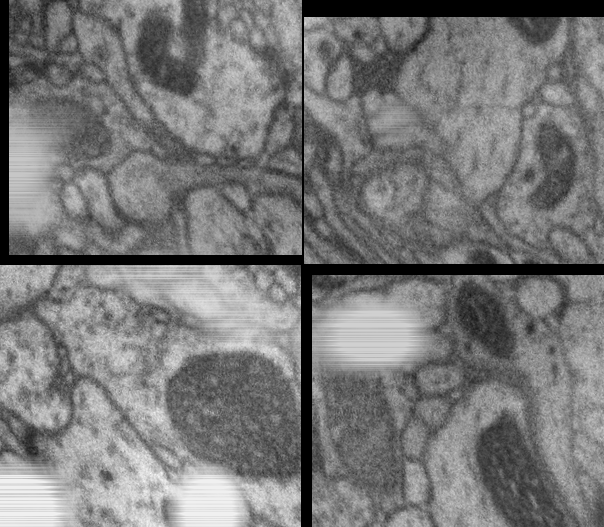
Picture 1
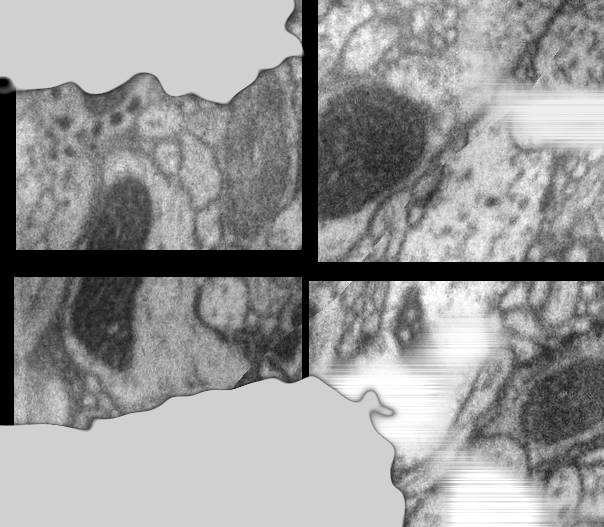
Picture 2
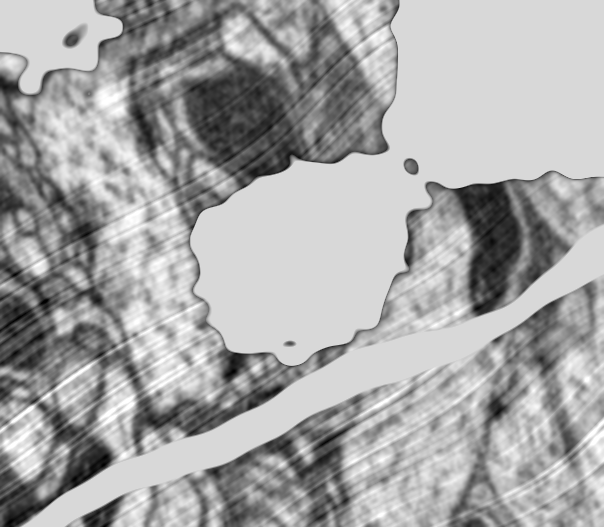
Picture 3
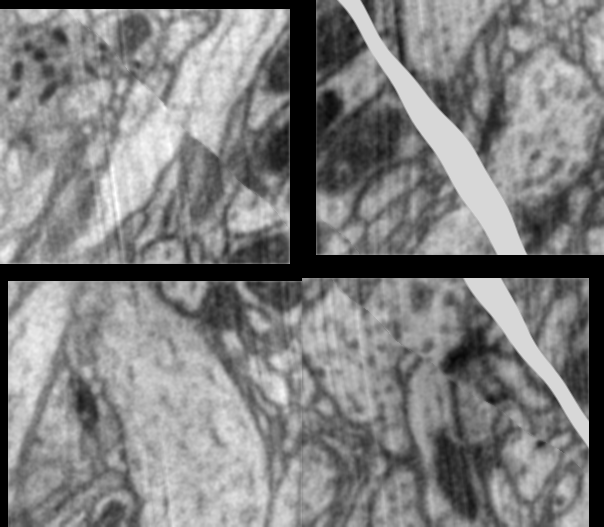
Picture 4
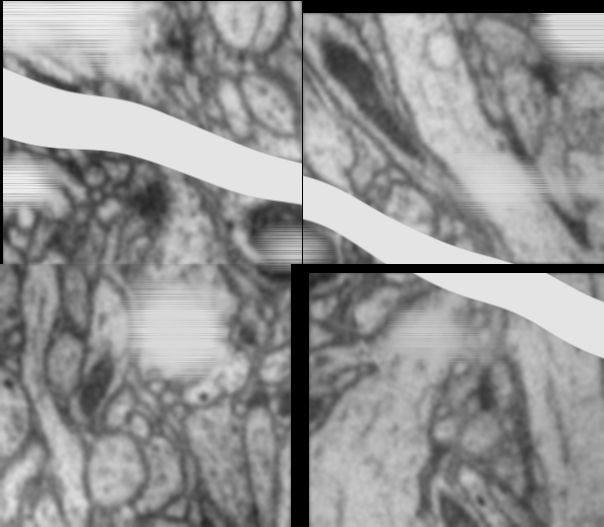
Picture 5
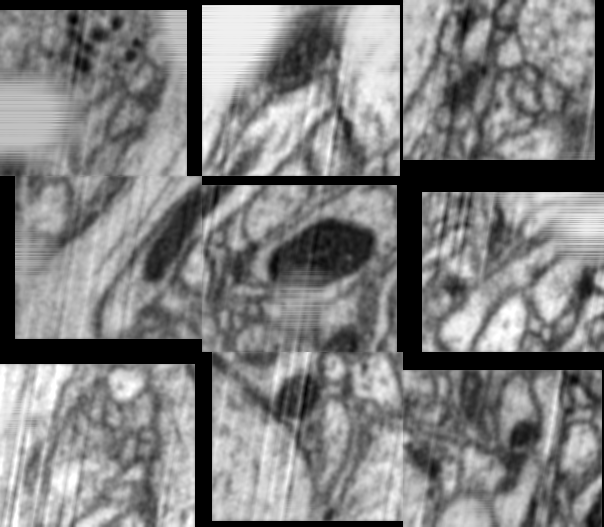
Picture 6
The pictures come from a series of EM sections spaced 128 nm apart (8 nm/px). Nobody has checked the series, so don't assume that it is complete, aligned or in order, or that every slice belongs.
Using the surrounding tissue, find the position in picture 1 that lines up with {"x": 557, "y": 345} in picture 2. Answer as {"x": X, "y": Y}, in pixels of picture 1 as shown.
{"x": 55, "y": 67}

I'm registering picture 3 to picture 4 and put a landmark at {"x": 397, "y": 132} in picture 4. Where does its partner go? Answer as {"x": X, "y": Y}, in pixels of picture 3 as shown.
{"x": 220, "y": 113}

